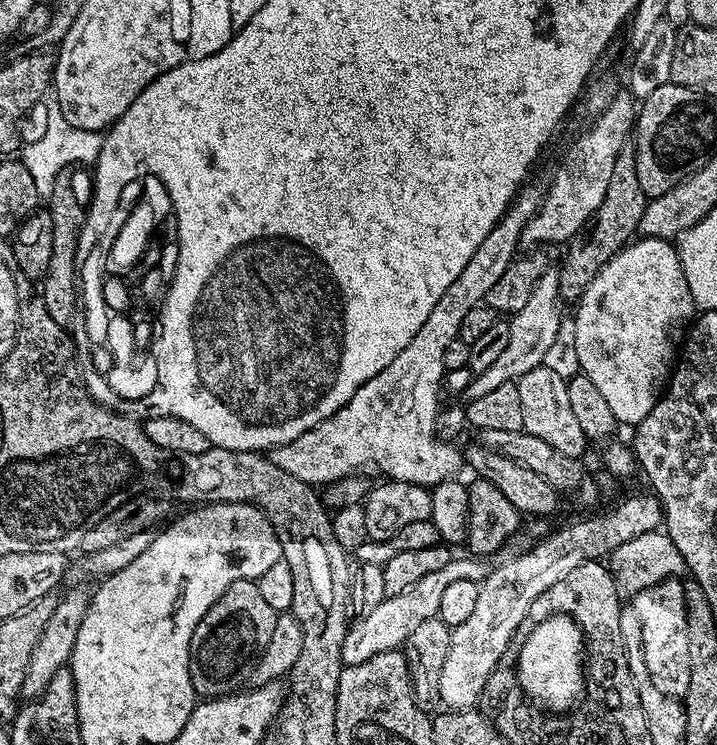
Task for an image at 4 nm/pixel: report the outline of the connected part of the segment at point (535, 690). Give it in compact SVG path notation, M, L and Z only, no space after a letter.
M553 613L543 617L544 620L535 626L525 640L516 661L517 683L520 684L525 695L547 711L562 714L571 710L581 699L586 675L586 649L584 646L583 629L581 625L564 613Z

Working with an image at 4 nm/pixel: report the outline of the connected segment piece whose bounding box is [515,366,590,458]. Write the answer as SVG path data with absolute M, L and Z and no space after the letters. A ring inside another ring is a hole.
M541 366L530 370L515 381L522 401L524 431L534 434L534 438L542 438L542 442L550 442L550 446L554 446L554 450L562 454L583 457L584 447L589 447L590 441L584 435L582 426L578 426L578 418L570 406L568 381L563 375L560 377L554 369L548 367Z

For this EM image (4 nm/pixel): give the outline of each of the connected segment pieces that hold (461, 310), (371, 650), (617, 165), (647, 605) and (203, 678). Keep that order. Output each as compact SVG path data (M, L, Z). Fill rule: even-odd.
M529 183L517 193L516 199L508 205L508 211L496 223L494 230L486 234L482 246L474 250L474 258L466 262L462 274L458 274L458 278L450 282L446 294L438 298L434 310L430 310L430 318L422 322L422 330L418 330L418 334L410 338L410 346L406 346L406 350L402 350L402 354L398 354L398 358L394 358L394 362L390 362L390 366L382 370L382 374L374 374L370 382L362 385L350 398L350 402L346 402L346 406L342 406L310 430L298 434L298 438L271 449L270 458L274 466L282 466L286 474L294 474L294 478L302 478L302 482L313 486L333 484L336 480L364 470L360 468L377 468L382 474L381 477L420 484L426 489L431 489L432 485L441 484L443 480L453 479L457 475L456 471L459 470L460 464L462 468L461 449L459 447L456 449L452 445L455 443L436 435L436 414L441 403L439 400L446 373L444 367L446 346L450 346L450 342L459 337L462 318L466 318L466 310L484 303L490 286L495 286L498 278L502 278L503 272L506 271L506 266L510 266L510 262L516 259L518 249L521 247L522 230L544 201L545 185L531 184Z
M454 558L442 570L434 570L434 574L426 574L422 582L410 586L408 592L397 596L385 596L382 602L378 602L377 608L370 614L353 619L348 625L346 638L342 638L342 665L358 666L358 662L367 662L374 658L374 654L386 654L403 649L406 638L410 633L430 618L438 616L438 606L442 603L442 594L460 579L475 580L484 579L486 575L485 561L480 558L467 558L460 560Z
M626 146L618 154L614 162L614 175L606 189L606 198L602 198L602 206L582 226L582 230L566 245L568 253L564 256L564 265L558 268L560 273L561 301L576 302L589 286L598 270L610 262L614 253L619 252L625 244L637 235L636 227L642 222L644 208L649 197L644 195L642 185L638 183L638 166L636 165L636 149Z
M679 579L664 580L631 597L630 607L635 610L642 626L642 642L646 654L646 670L654 678L654 686L662 694L682 698L690 683L689 639L686 632L687 606L684 585Z
M239 580L234 582L234 586L227 588L222 598L218 598L218 602L214 602L210 610L206 610L202 622L194 626L194 634L190 638L190 662L188 663L190 682L194 686L197 697L230 696L233 692L245 687L246 681L260 662L260 655L264 653L266 646L270 646L270 634L274 634L277 615L278 613L270 610L270 605L262 598L256 581Z

